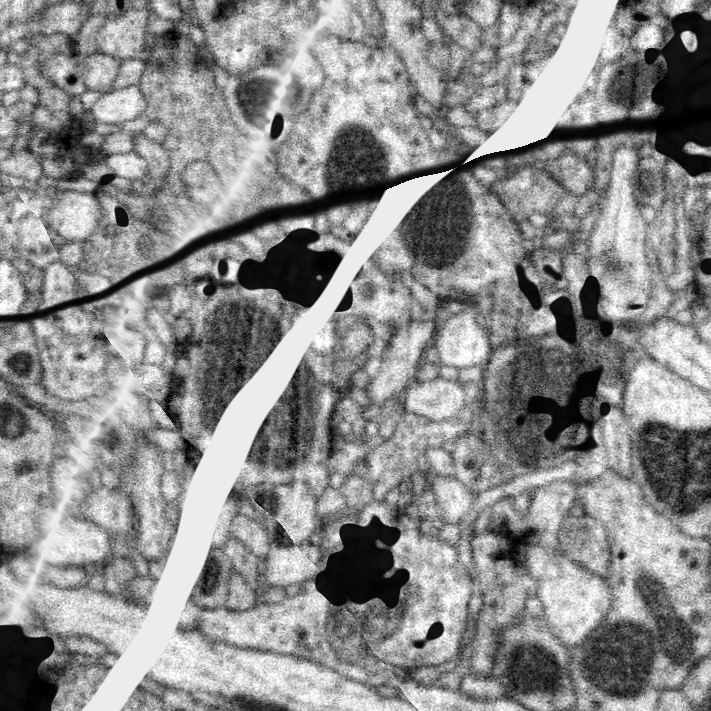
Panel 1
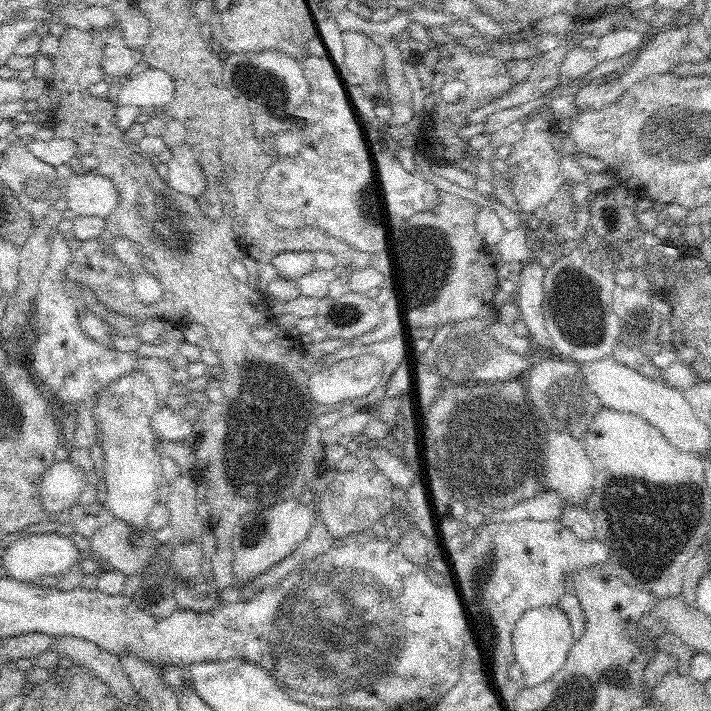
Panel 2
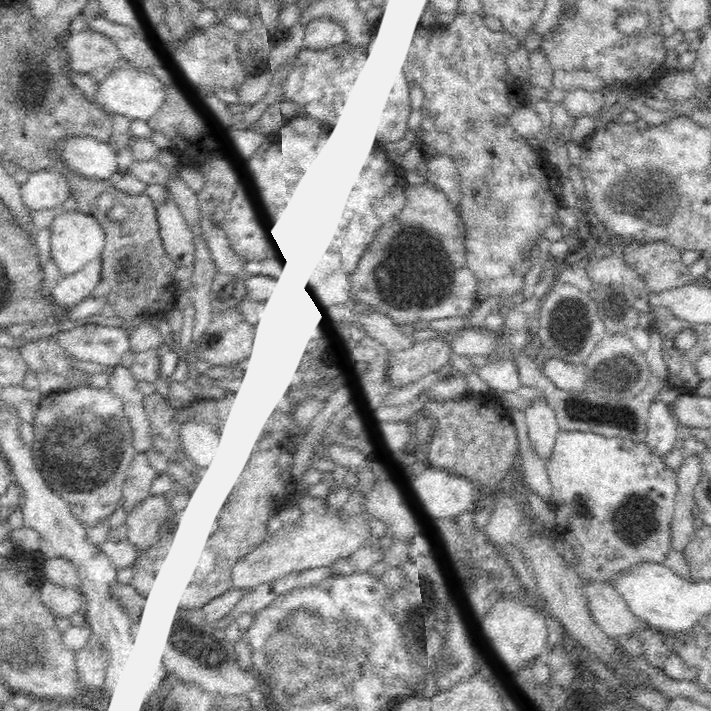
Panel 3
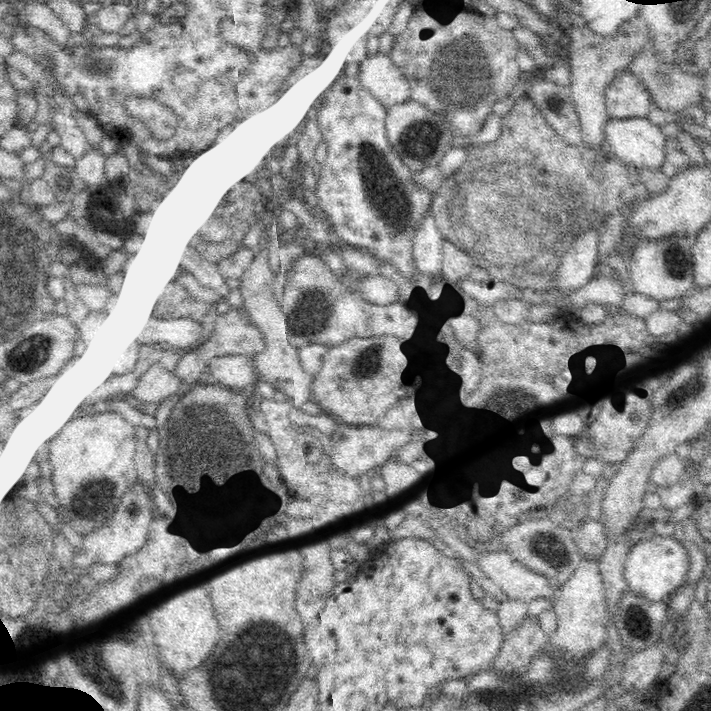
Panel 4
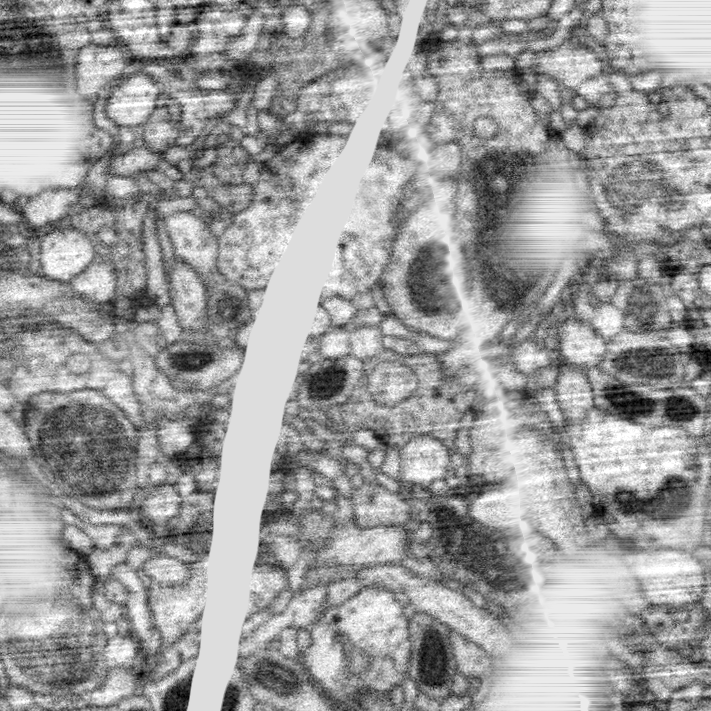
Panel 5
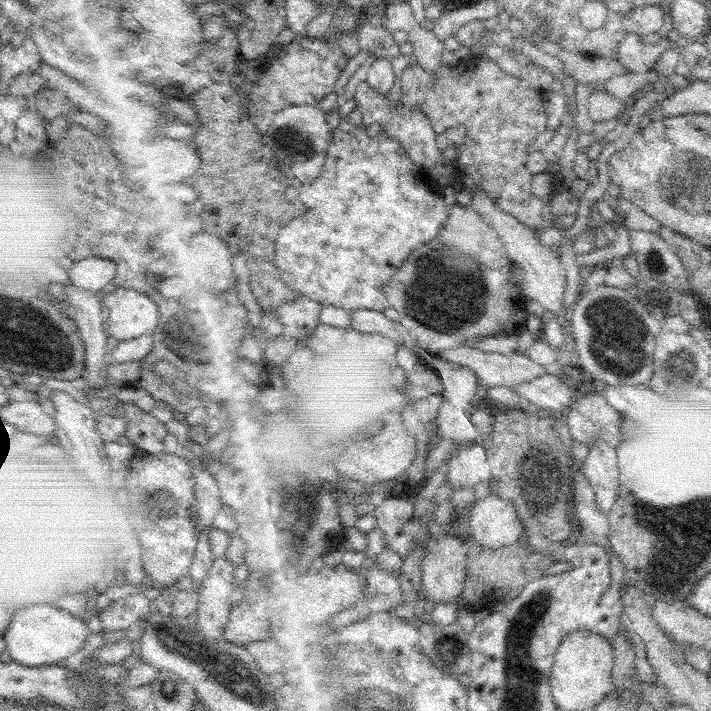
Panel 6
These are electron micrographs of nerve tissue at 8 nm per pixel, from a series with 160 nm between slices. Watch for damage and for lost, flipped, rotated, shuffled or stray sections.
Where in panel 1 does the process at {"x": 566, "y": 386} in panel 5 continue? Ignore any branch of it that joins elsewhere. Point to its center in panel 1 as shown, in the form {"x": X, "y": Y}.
{"x": 616, "y": 430}

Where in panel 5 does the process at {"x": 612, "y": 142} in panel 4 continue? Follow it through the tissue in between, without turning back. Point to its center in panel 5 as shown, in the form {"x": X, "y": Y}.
{"x": 130, "y": 108}

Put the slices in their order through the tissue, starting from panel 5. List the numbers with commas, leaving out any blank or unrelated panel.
5, 3, 6, 2, 1, 4

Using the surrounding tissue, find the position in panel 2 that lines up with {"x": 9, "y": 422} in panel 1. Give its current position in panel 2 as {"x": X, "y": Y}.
{"x": 5, "y": 421}

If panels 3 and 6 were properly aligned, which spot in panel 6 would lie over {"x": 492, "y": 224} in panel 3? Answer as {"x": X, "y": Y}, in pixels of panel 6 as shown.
{"x": 522, "y": 236}

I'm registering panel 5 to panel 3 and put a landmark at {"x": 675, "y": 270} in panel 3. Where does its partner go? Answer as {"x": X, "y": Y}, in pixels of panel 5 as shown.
{"x": 695, "y": 247}

